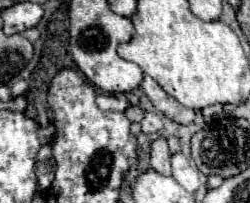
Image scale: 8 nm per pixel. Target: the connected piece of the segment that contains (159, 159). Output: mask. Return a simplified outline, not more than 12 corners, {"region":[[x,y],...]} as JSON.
{"region":[[164,137],[152,143],[150,167],[170,173],[170,151]]}

